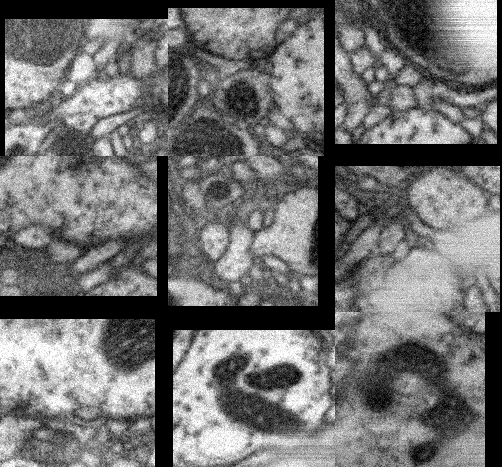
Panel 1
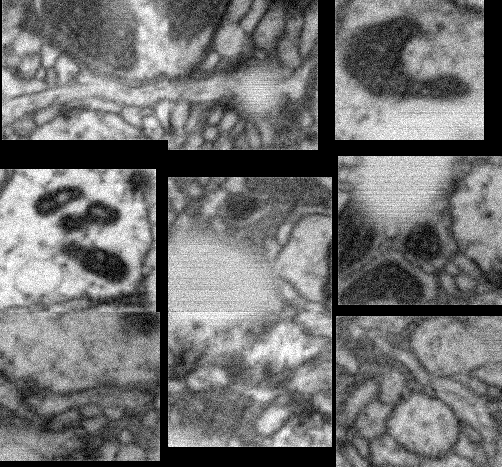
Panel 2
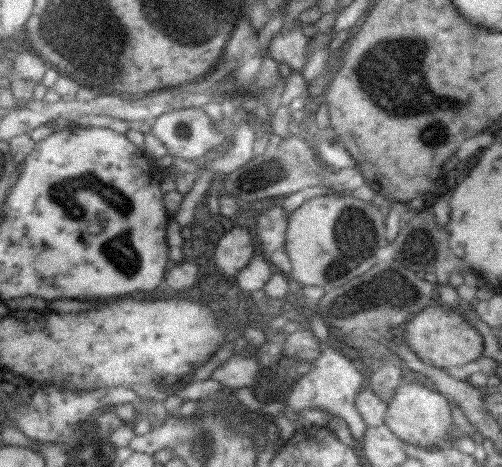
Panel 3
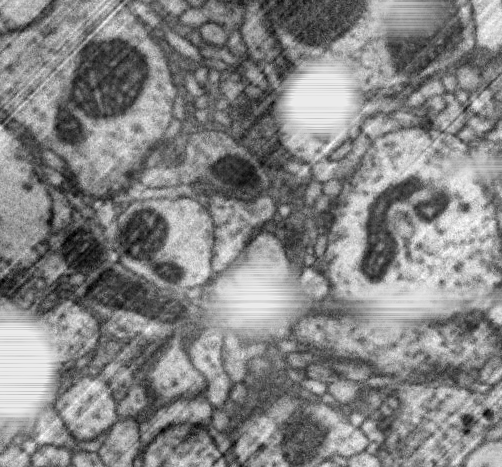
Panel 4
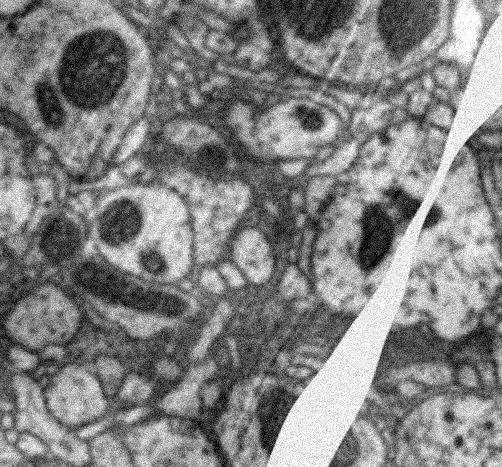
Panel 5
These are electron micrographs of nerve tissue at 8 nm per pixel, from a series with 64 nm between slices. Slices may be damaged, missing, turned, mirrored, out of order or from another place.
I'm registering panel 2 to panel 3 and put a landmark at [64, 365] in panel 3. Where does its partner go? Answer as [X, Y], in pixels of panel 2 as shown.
[56, 358]

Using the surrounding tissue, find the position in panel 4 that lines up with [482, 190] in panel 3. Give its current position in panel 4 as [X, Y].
[19, 190]

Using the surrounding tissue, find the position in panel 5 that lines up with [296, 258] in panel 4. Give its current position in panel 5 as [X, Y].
[284, 251]

